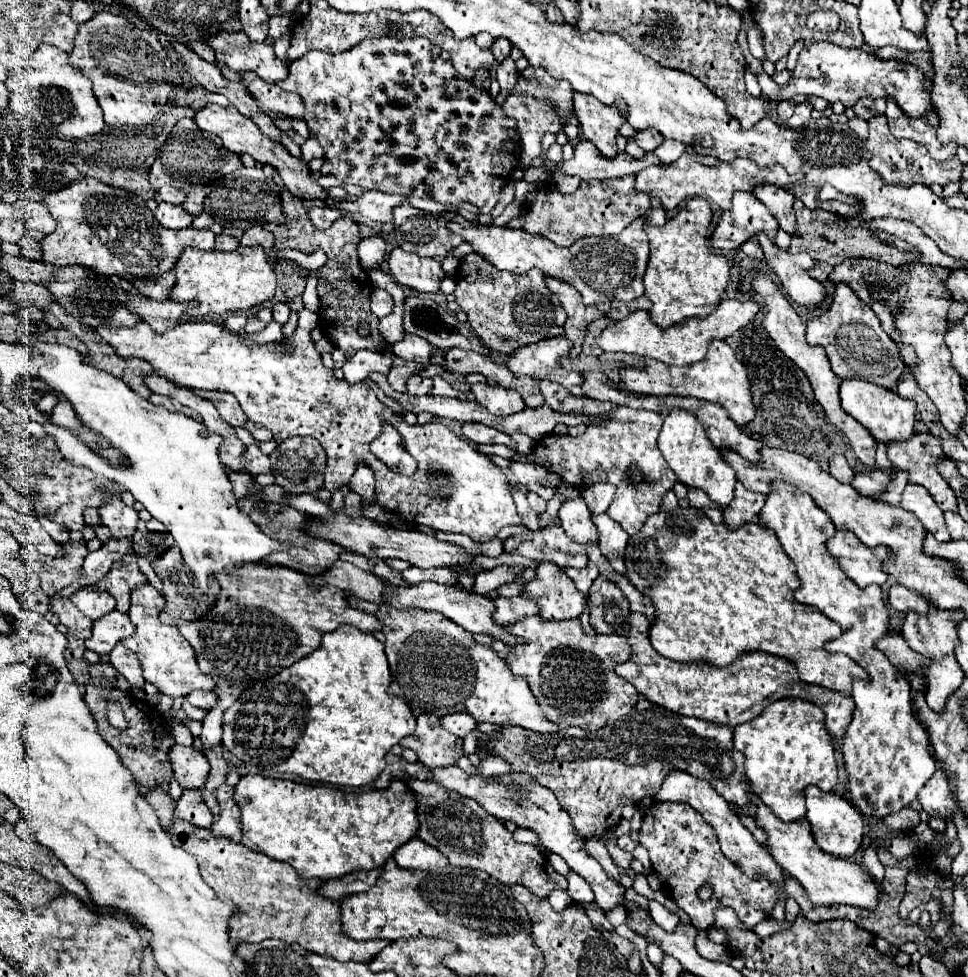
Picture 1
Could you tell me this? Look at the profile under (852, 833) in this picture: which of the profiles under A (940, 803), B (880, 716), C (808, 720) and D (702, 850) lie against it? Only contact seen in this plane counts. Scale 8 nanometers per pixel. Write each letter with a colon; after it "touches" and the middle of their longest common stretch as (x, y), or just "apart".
A: apart
B: touches (858, 808)
C: touches (805, 797)
D: apart

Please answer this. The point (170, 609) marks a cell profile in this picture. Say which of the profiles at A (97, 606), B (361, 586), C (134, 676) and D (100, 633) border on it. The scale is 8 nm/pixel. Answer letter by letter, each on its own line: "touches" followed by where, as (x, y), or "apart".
A: apart
B: touches (201, 615)
C: apart
D: apart

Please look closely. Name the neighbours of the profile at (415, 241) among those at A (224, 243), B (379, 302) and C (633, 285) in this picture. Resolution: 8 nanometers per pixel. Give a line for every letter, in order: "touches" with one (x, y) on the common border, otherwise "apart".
A: apart
B: apart
C: touches (452, 232)

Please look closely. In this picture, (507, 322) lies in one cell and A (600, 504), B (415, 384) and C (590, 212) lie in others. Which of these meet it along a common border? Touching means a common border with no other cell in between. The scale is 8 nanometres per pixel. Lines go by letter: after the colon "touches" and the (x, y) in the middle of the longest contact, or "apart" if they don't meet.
A: apart
B: apart
C: apart

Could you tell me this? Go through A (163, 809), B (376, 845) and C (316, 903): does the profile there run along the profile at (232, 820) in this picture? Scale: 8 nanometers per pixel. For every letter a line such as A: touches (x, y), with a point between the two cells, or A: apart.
A: apart
B: touches (240, 814)
C: touches (224, 836)

